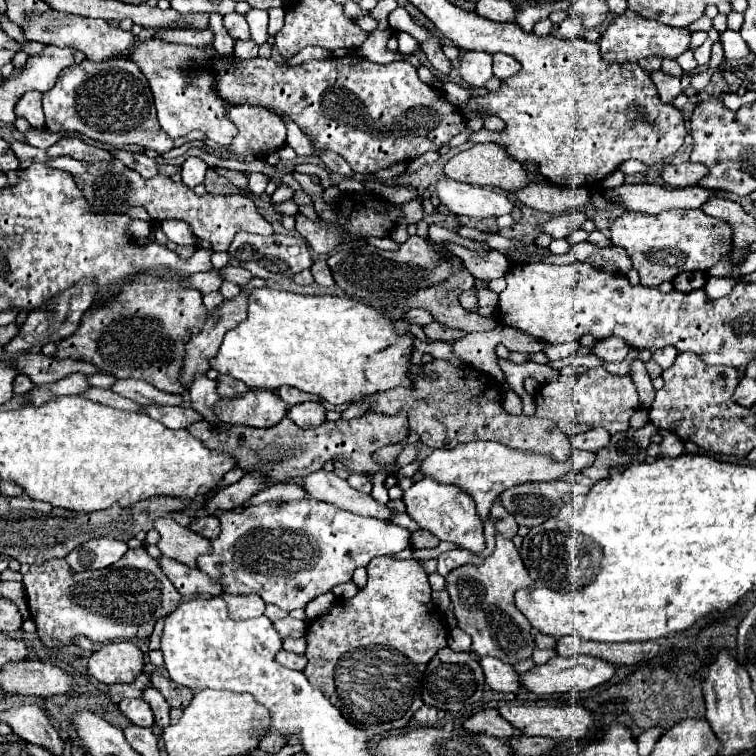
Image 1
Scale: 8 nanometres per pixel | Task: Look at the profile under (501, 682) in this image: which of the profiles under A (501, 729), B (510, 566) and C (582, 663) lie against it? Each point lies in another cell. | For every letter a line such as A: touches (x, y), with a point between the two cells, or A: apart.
A: apart
B: touches (497, 657)
C: touches (519, 682)

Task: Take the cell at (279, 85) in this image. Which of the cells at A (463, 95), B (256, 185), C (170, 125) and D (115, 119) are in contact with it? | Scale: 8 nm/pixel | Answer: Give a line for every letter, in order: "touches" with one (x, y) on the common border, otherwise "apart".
A: touches (449, 100)
B: apart
C: touches (214, 82)
D: apart

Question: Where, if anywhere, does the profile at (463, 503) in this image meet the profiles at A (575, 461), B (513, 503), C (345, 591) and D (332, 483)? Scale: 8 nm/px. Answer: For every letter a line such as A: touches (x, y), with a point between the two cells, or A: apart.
A: touches (461, 491)
B: apart
C: apart
D: touches (412, 519)

